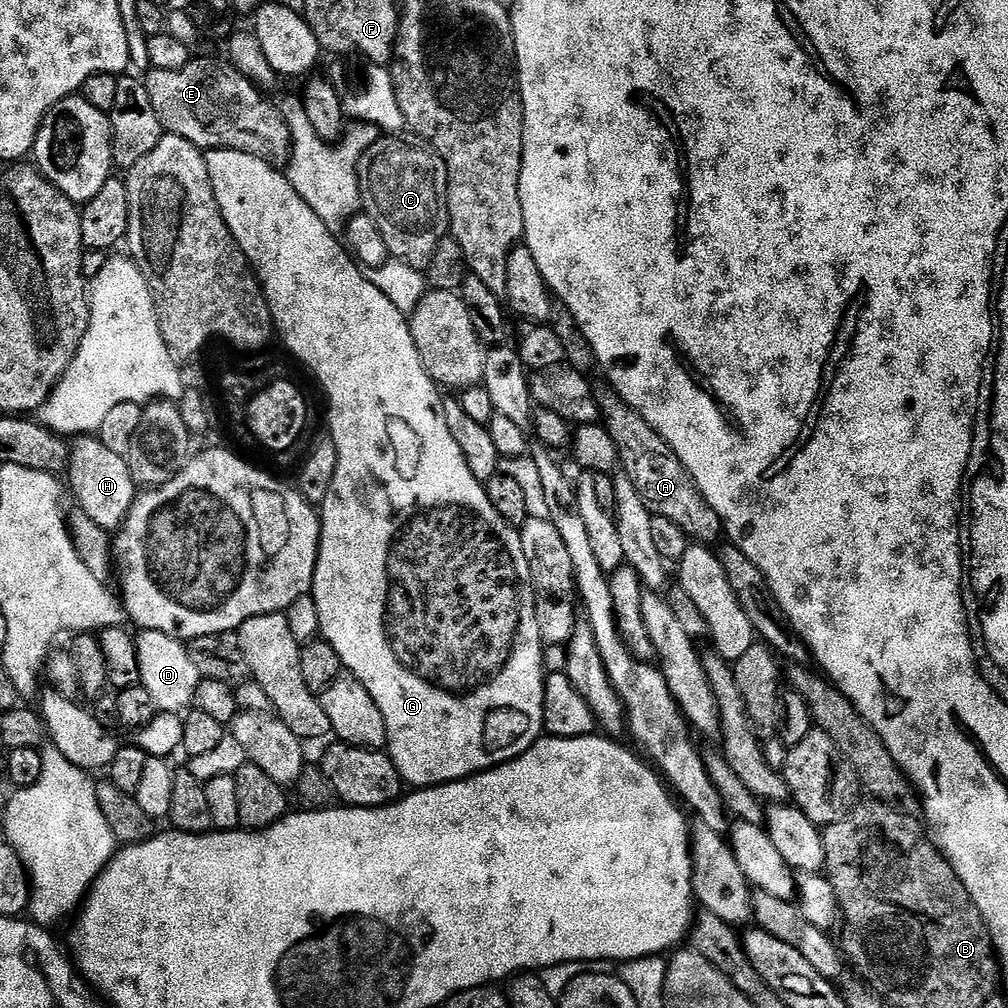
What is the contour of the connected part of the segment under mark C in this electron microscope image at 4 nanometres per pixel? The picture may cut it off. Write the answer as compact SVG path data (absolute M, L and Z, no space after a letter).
M384 134L374 142L374 146L370 146L366 150L366 154L362 154L358 175L360 178L360 203L363 211L370 218L374 218L374 226L378 226L378 231L386 242L389 257L406 262L406 266L414 266L421 270L427 269L430 258L434 258L434 250L438 246L438 242L442 242L442 238L449 235L450 232L448 227L448 171L442 162L442 158L425 140L421 140L415 134Z

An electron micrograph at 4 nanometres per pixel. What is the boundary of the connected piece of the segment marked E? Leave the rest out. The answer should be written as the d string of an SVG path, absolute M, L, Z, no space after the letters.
M192 58L186 66L182 66L182 70L152 68L149 73L149 76L143 77L143 82L150 94L150 103L158 114L158 122L167 135L186 138L186 142L198 146L201 150L238 150L242 154L254 154L254 158L262 158L273 166L287 165L292 155L292 135L286 126L284 115L280 113L279 107L275 103L271 104L264 97L267 95L252 81L247 80L237 68L227 62L219 64L216 60Z

